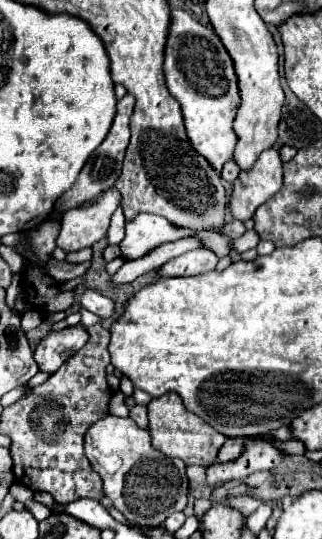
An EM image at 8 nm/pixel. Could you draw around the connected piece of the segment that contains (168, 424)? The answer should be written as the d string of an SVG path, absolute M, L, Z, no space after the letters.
M165 393L155 397L147 405L149 409L149 433L153 437L153 447L167 457L177 457L187 465L203 465L209 467L215 463L219 449L227 441L225 435L217 433L209 423L205 423L195 413L189 413L183 407L183 401L177 393Z

